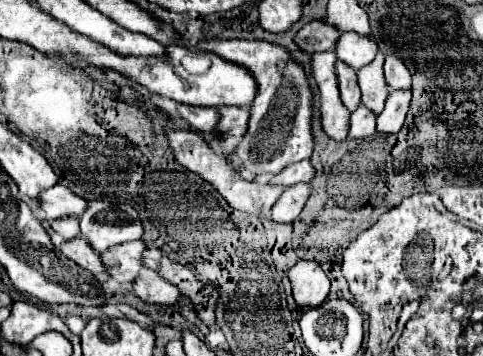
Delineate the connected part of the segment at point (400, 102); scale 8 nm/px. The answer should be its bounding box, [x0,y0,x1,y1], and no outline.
[378,91,412,133]

